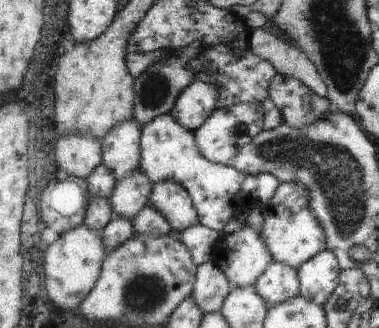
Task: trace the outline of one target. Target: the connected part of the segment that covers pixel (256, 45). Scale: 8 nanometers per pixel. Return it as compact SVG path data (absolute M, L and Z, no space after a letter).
M262 29L250 30L248 40L251 50L273 64L277 73L292 76L306 84L315 94L326 98L328 90L315 65L294 46L279 40Z

